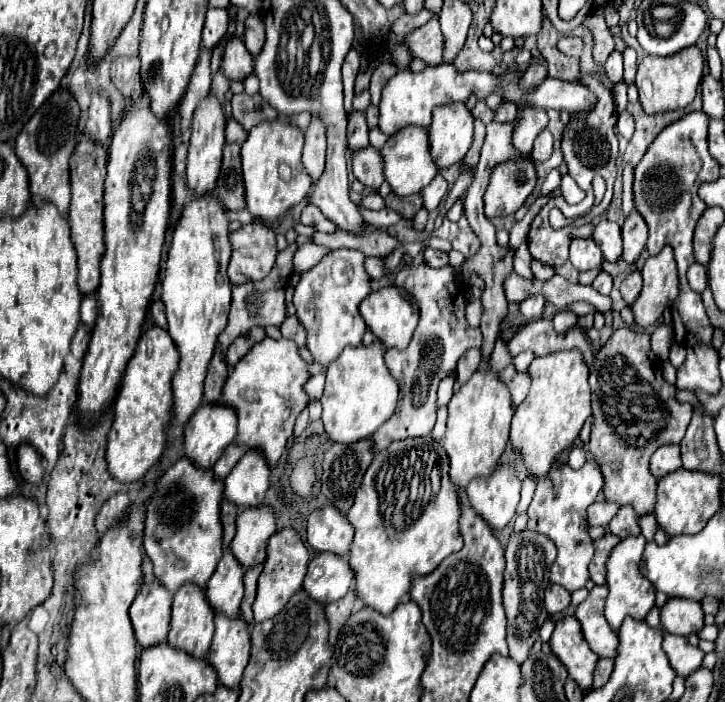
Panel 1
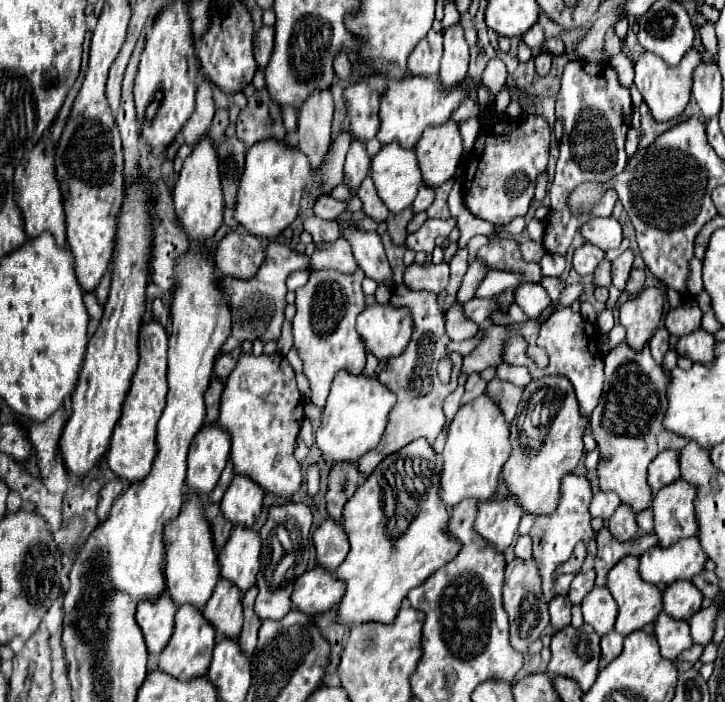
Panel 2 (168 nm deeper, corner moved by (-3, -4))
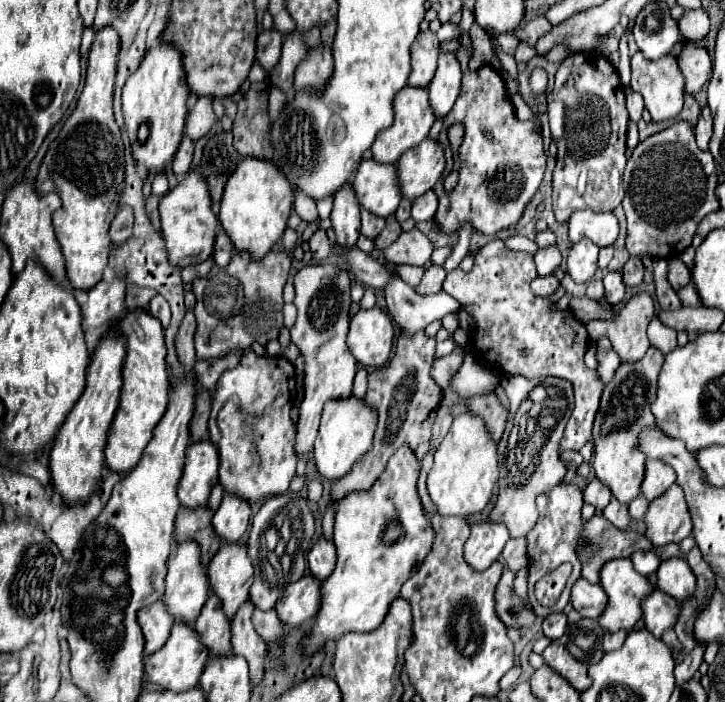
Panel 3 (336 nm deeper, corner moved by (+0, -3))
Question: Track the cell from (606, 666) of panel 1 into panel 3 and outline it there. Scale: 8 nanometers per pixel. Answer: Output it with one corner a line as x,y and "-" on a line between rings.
621,629
621,631
617,631
617,633
605,633
605,637
603,637
603,649
605,649
605,651
619,649
619,647
623,645
625,637
627,637
627,631
625,631
625,629

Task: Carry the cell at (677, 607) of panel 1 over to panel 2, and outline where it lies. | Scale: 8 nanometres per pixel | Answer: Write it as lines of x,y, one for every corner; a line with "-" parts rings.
692,582
670,584
664,592
664,612
676,620
688,622
702,604
702,594

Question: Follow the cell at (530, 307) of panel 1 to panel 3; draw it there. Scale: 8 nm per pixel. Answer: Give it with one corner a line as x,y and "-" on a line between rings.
547,275
547,277
537,277
533,283
531,283
531,289
537,297
547,297
551,295
555,289
559,287
559,281
555,275

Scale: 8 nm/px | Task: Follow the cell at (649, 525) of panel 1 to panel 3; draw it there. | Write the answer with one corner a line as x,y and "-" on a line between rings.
637,495
637,497
629,503
629,515
631,515
633,519
643,519
645,511
647,511
647,499
645,499
643,495

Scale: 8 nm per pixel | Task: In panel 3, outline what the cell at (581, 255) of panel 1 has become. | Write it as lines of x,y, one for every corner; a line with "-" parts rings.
581,239
571,247
567,257
567,273
575,283
591,281
597,271
597,253
599,247
589,239

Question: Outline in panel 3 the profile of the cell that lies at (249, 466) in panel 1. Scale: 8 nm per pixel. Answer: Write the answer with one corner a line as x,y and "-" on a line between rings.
225,493
221,507
213,515
213,529
223,541
237,543
249,527
249,515
251,507
247,501
239,499
237,495

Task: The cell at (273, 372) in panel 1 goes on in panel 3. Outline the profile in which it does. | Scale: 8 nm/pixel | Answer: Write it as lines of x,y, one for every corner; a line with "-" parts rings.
245,349
235,369
217,381
209,417
209,441
219,451
219,483
223,491
253,503
263,497
283,495
295,477
295,425
289,417
295,389
295,367
283,355
257,357

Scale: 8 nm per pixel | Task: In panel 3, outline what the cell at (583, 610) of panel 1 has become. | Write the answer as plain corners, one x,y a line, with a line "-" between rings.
579,577
577,585
571,589
571,605
575,611
589,619
597,619
607,603
607,595
599,583
589,583
587,579

